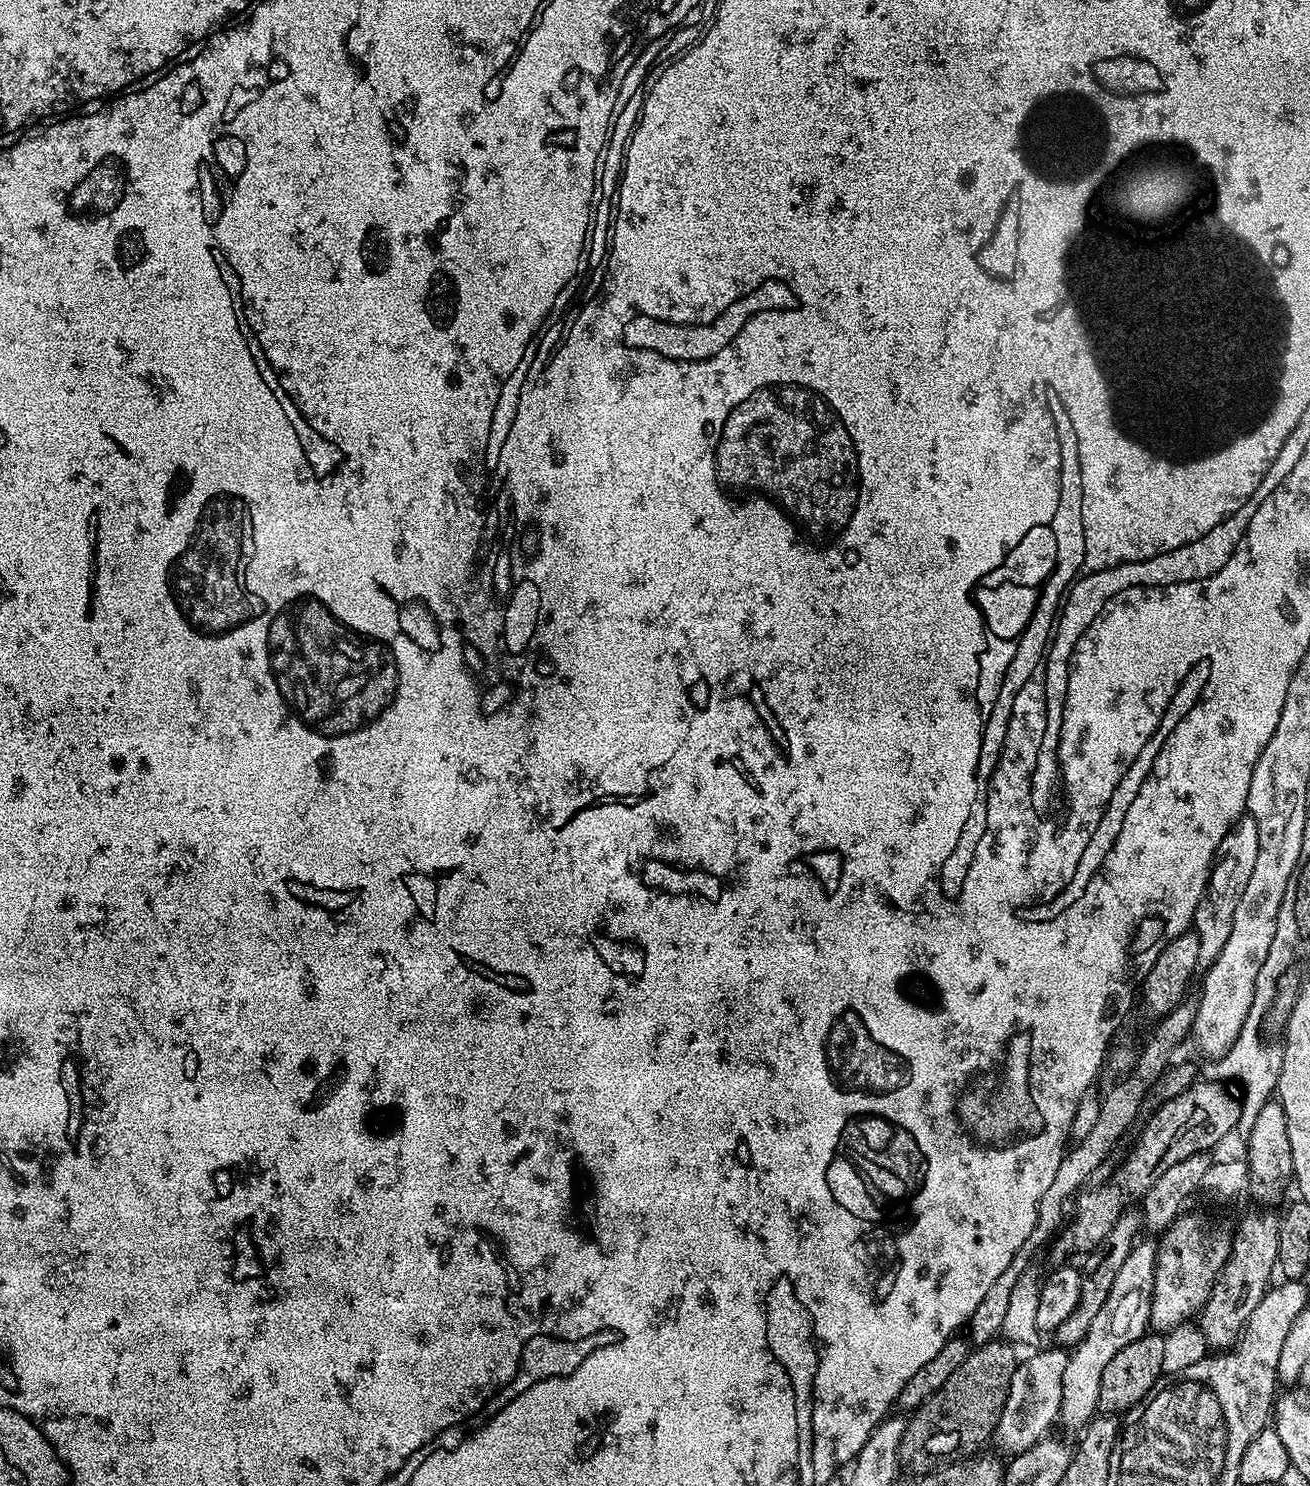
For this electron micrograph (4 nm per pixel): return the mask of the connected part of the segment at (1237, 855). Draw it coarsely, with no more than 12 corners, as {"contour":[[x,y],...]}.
{"contour":[[1243,815],[1216,851],[1194,910],[1197,969],[1222,954],[1258,859]]}

